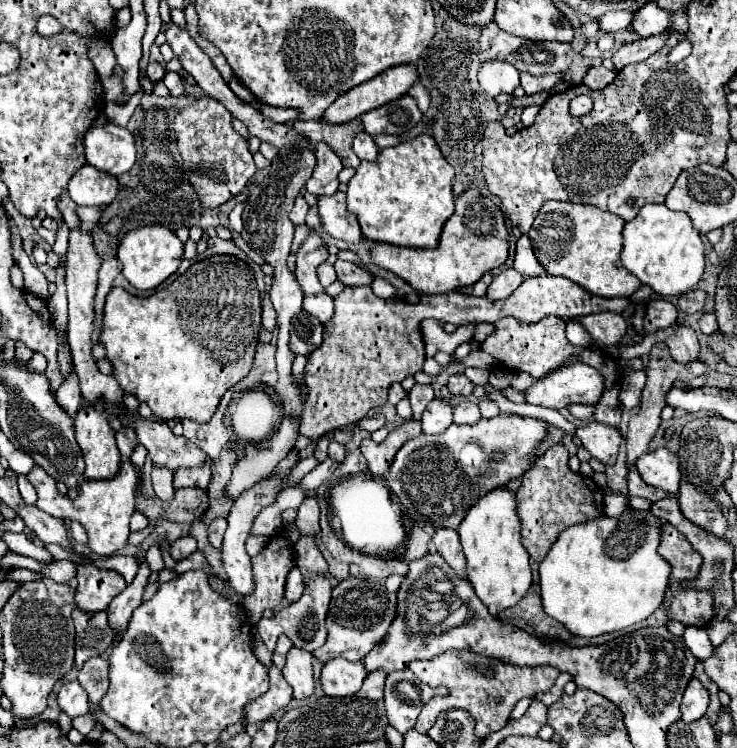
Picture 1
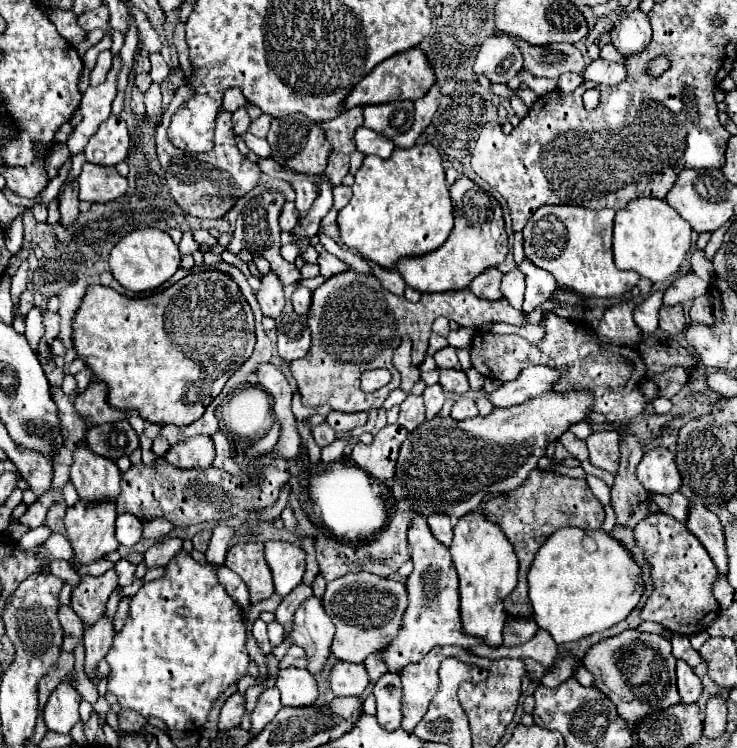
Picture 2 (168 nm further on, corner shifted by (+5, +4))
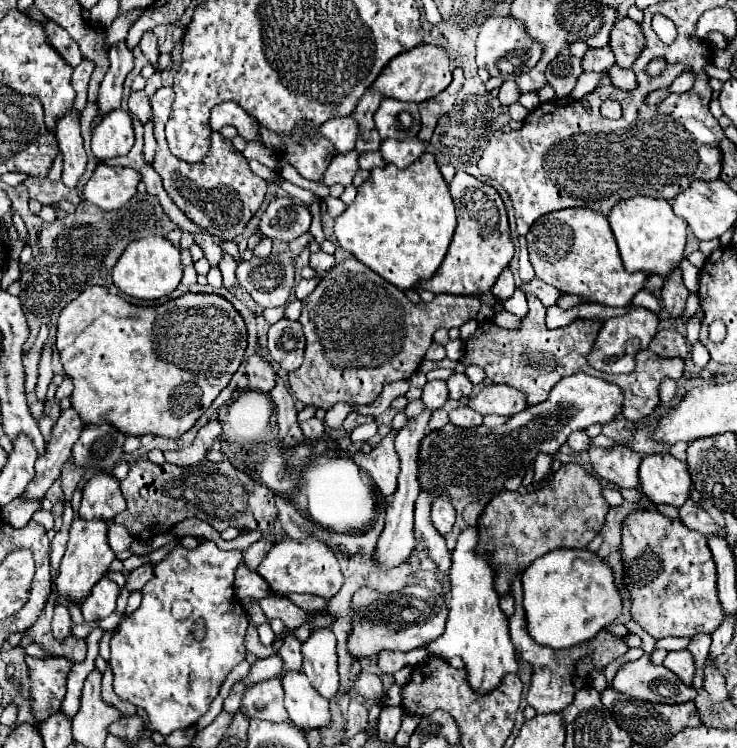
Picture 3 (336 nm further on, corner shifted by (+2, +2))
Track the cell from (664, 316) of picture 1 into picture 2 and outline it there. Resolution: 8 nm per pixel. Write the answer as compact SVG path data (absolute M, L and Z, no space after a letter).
M688 274L688 276L680 276L666 292L664 292L664 306L670 308L674 304L686 302L686 300L694 300L698 296L702 296L708 290L708 284L704 280L700 280L696 274Z

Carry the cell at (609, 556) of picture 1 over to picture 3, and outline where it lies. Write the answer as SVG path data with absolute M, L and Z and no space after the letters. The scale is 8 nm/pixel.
M553 550L529 564L523 574L523 610L527 634L541 646L565 650L583 644L607 628L621 612L613 572L595 552Z

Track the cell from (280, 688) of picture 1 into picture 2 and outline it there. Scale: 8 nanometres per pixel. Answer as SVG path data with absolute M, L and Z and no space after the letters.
M234 692L222 706L222 712L220 712L220 730L228 730L228 728L236 728L240 726L242 718L246 714L246 696L240 694L240 692Z

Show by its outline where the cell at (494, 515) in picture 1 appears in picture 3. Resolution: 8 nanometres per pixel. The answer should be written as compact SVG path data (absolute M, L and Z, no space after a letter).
M465 528L459 534L457 546L453 550L453 566L451 566L451 596L449 596L449 620L443 638L437 638L427 646L429 656L437 656L449 660L459 656L463 660L463 668L467 672L467 684L477 694L493 692L503 676L517 673L515 646L509 638L509 622L499 608L499 594L493 590L493 568L487 564L485 556L475 554L479 540L477 528Z

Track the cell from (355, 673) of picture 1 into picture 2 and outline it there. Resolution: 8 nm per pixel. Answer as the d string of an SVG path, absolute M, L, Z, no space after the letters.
M336 662L328 676L330 688L336 696L360 696L368 686L368 674L364 664Z

